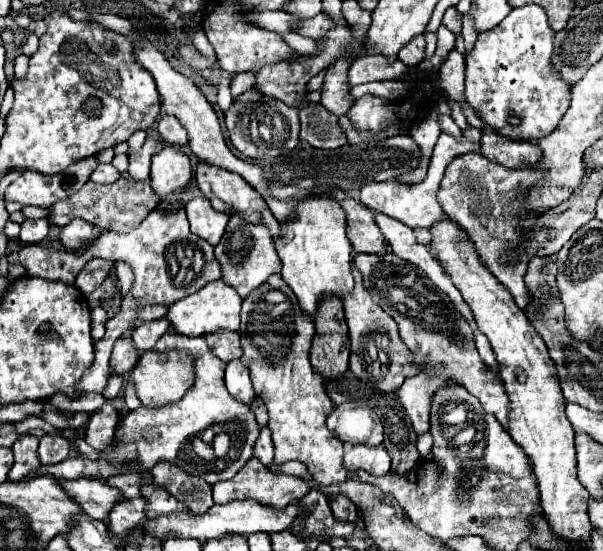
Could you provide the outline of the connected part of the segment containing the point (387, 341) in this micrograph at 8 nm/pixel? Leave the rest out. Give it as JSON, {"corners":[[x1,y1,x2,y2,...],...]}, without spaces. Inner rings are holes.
{"corners":[[351,266,355,286,351,292,347,292,343,298,345,306,345,320,349,324,349,340,351,340,351,356,349,356,349,370,363,382,375,386,381,392,393,392,397,390,405,378,419,372,417,362,413,358,413,352,401,342,397,322,383,310,373,308,373,302,369,302,369,292,363,286,361,272]]}

